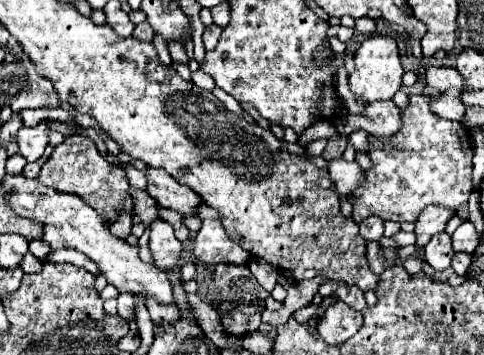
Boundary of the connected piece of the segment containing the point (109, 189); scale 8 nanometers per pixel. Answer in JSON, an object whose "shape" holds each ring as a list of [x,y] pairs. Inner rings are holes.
{"shape":[[[67,135],[63,143],[59,143],[51,157],[45,161],[41,167],[37,179],[63,193],[73,193],[81,197],[87,205],[91,205],[103,219],[105,223],[115,223],[121,213],[135,215],[133,211],[133,197],[129,193],[129,181],[123,165],[113,165],[109,163],[95,147],[95,143],[85,137],[85,135]]]}

